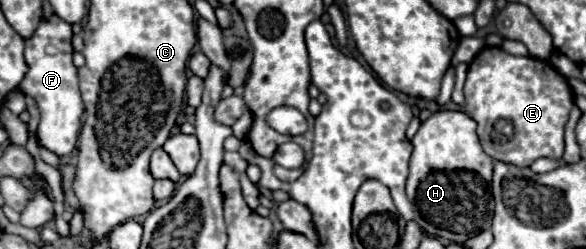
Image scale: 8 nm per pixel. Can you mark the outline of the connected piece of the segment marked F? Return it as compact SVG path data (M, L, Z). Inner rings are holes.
M51 16L51 20L41 20L41 26L35 34L25 40L25 62L29 66L19 90L33 96L37 100L41 122L37 128L37 144L51 150L57 156L67 156L75 150L77 136L81 130L81 114L83 100L77 84L77 68L73 63L74 49L71 46L71 24L61 20L59 16Z

